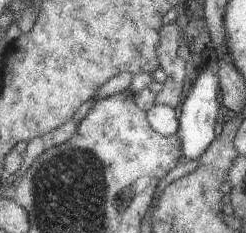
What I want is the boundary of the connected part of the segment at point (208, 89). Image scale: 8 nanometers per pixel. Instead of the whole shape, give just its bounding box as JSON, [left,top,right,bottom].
[179,65,220,160]

